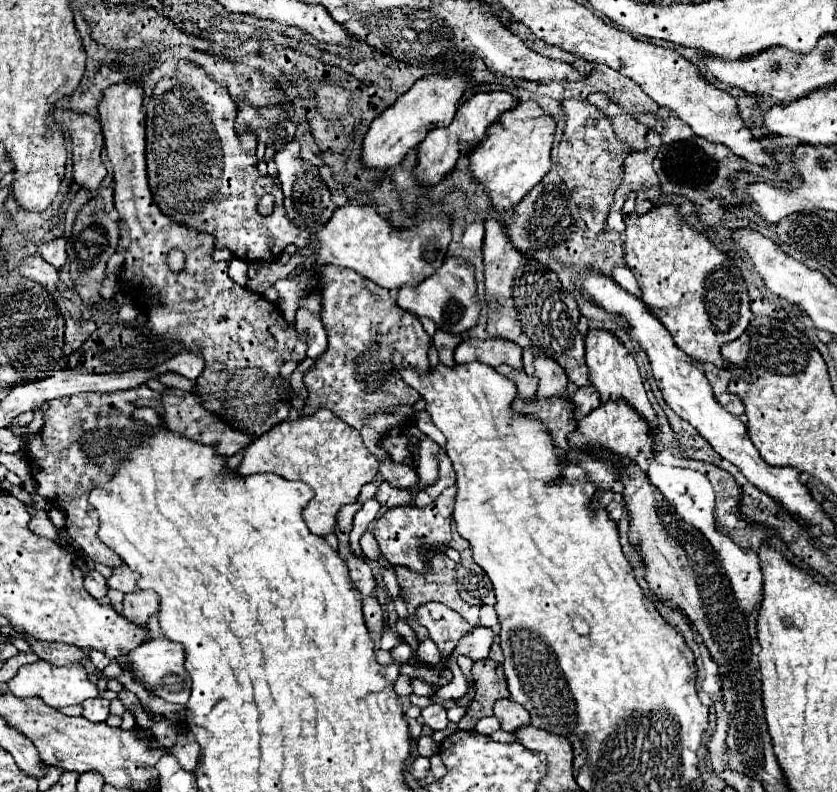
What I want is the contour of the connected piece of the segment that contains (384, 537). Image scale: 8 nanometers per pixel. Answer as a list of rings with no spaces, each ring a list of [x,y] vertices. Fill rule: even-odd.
[[[450,487],[442,491],[430,505],[426,507],[416,507],[416,505],[404,505],[404,507],[392,507],[388,509],[382,517],[376,519],[374,525],[374,537],[380,545],[382,557],[390,565],[406,565],[414,571],[424,571],[424,557],[420,551],[430,549],[430,547],[454,547],[456,551],[462,551],[468,547],[466,539],[460,539],[460,535],[454,531],[452,523],[452,507],[454,507],[454,497],[456,497],[456,487]]]

